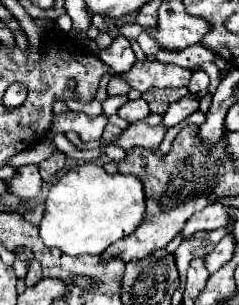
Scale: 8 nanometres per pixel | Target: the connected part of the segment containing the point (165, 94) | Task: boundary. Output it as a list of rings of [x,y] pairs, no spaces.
[[[149,89],[143,93],[143,99],[149,103],[149,109],[153,113],[159,113],[159,115],[165,115],[167,107],[173,103],[173,101],[179,101],[183,97],[181,91],[177,89]]]

